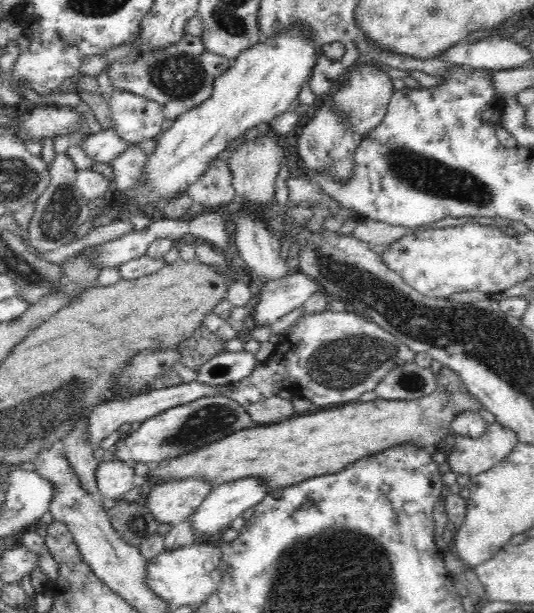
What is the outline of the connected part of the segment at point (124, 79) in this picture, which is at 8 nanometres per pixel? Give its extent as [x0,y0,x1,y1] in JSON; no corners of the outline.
[107,34,231,120]

